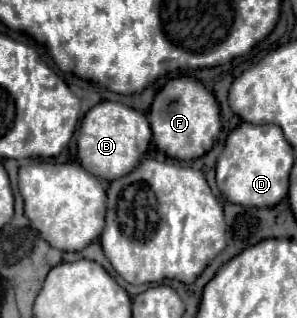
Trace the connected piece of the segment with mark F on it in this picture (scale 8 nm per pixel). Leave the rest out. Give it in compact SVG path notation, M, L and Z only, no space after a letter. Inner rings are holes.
M178 77L170 79L156 95L148 121L154 133L154 143L160 151L164 151L172 159L190 161L198 159L204 153L208 153L214 145L216 135L222 129L220 123L220 107L214 99L214 95L196 79L190 77Z

